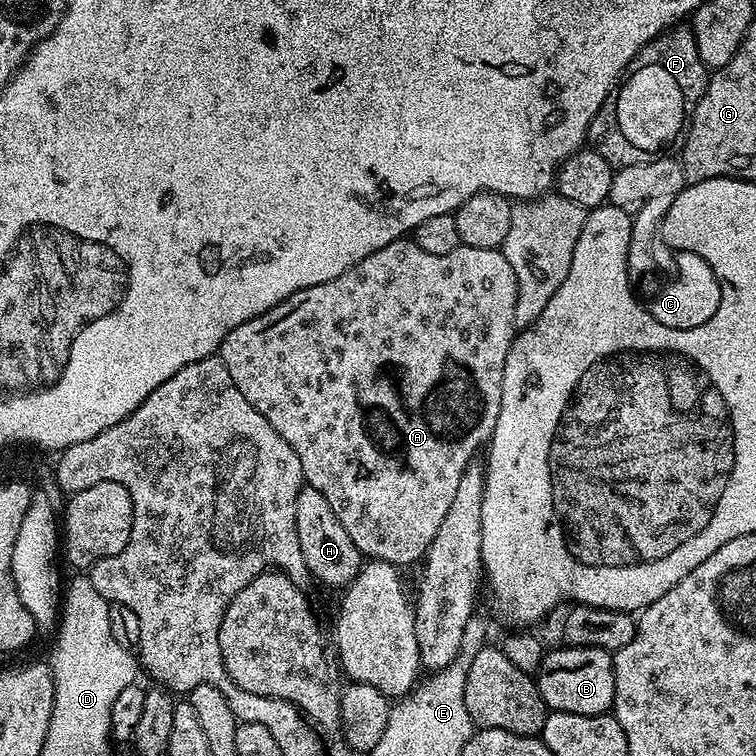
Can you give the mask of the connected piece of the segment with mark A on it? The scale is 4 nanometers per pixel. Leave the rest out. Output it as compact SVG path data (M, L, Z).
M401 238L374 250L362 262L350 266L346 274L338 274L325 284L310 286L290 294L278 306L242 322L220 343L219 357L230 370L234 386L242 390L246 402L258 410L290 442L290 450L298 454L302 462L302 474L306 484L318 490L329 502L330 510L342 522L346 534L358 546L361 557L368 560L381 560L387 564L405 566L423 561L430 542L438 534L446 514L450 511L458 482L461 481L467 464L477 459L478 451L483 449L494 434L498 422L498 410L502 410L502 374L506 366L506 354L510 354L512 340L518 331L514 306L518 306L518 282L510 262L506 262L500 248L469 248L461 246L450 250L450 254L426 254L415 239Z

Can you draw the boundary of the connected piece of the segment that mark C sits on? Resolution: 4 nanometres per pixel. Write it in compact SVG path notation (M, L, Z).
M633 219L630 232L630 250L626 258L628 285L632 296L636 299L636 308L652 320L652 324L660 324L660 328L668 328L668 332L696 332L696 328L704 328L704 324L712 324L720 308L724 308L724 280L716 268L712 268L712 260L708 256L700 256L696 248L680 248L680 244L672 244L667 238L655 236L644 229L644 224Z

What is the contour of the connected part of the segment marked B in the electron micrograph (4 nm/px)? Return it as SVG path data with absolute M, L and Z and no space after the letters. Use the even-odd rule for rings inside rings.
M559 646L545 651L540 671L535 673L536 687L544 703L554 712L570 714L605 715L614 702L616 679L612 665L613 653L600 648L571 648Z

